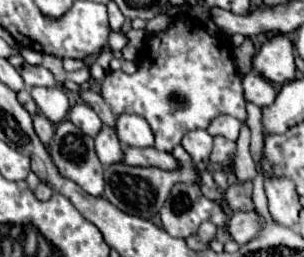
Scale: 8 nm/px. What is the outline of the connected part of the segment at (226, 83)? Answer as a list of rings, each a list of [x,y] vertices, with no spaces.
[[[177,18],[171,20],[171,26],[167,26],[165,30],[153,32],[147,44],[139,50],[137,72],[135,74],[125,74],[121,70],[109,72],[101,84],[101,96],[115,116],[137,114],[145,118],[153,130],[155,148],[163,152],[171,152],[181,142],[183,134],[189,132],[191,128],[207,128],[209,122],[221,114],[231,114],[241,122],[245,122],[247,118],[241,76],[235,70],[231,58],[231,44],[221,36],[211,36],[205,30],[203,22],[195,18]]]

